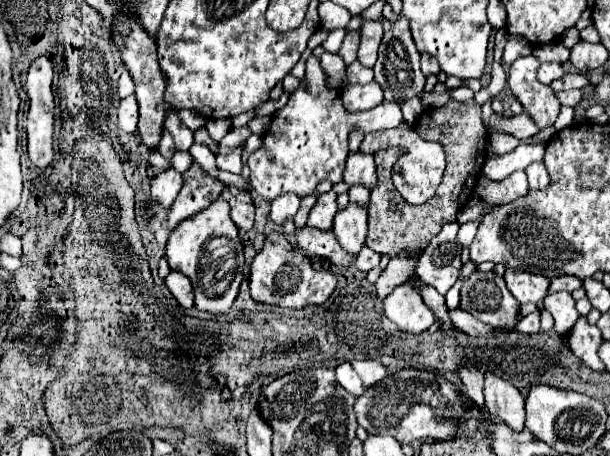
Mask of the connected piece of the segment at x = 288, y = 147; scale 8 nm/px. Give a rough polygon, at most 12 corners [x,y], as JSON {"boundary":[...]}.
{"boundary":[[310,55],[250,155],[272,201],[338,183],[352,129],[402,123],[398,103],[350,113]]}

